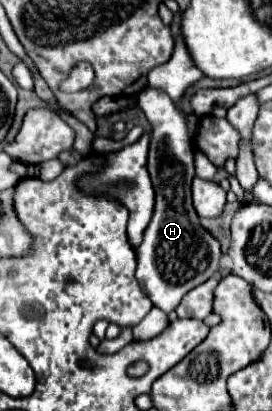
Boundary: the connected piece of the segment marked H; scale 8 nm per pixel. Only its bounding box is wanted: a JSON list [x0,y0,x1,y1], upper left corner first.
[135,88,221,314]

